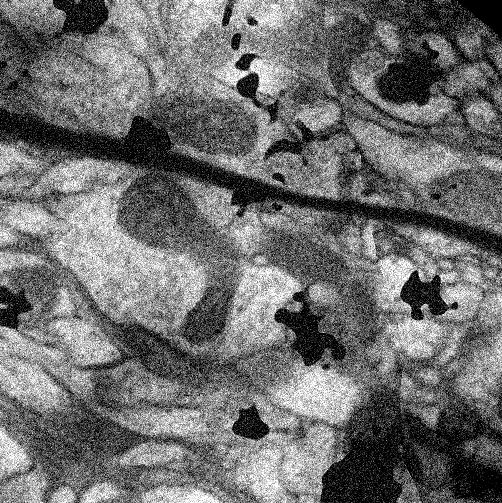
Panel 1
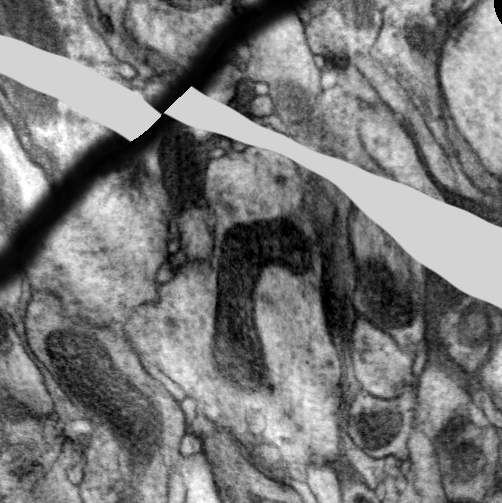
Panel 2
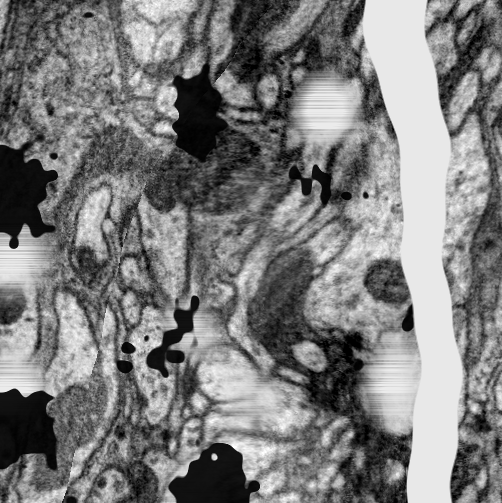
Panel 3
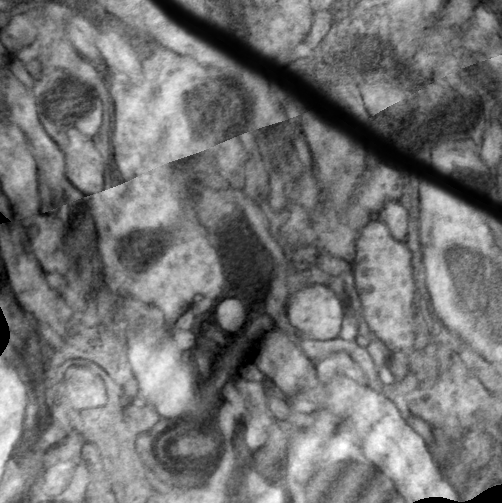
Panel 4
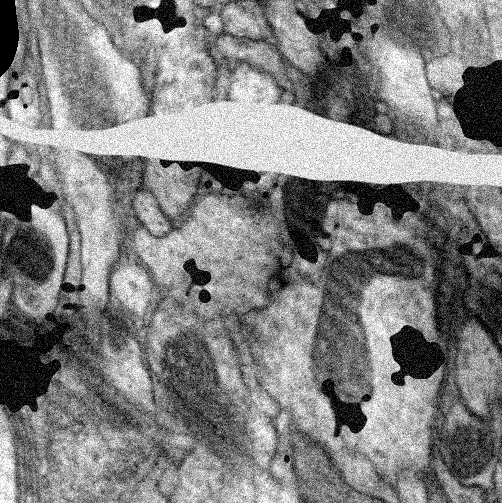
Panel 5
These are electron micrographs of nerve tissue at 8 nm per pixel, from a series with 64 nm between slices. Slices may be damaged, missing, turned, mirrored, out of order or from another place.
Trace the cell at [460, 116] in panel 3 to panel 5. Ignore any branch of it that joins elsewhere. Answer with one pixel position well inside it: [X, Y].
[413, 494]

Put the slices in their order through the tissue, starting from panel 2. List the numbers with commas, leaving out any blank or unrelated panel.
2, 5, 1, 4, 3

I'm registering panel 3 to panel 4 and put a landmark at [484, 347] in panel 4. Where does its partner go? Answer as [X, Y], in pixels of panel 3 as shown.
[88, 447]

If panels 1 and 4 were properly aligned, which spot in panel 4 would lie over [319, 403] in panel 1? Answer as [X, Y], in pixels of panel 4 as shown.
[163, 388]

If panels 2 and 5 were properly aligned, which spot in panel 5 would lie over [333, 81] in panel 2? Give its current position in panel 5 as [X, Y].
[448, 115]

